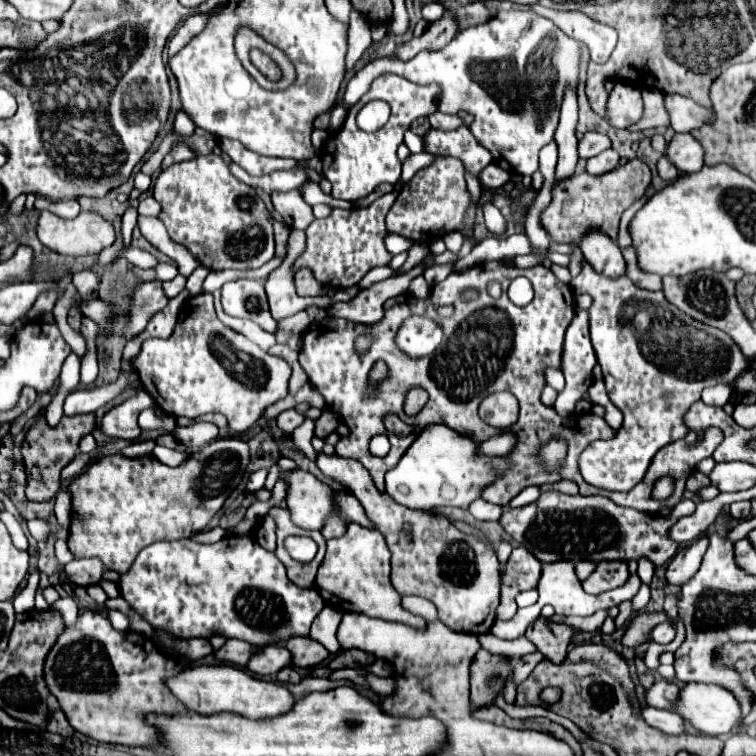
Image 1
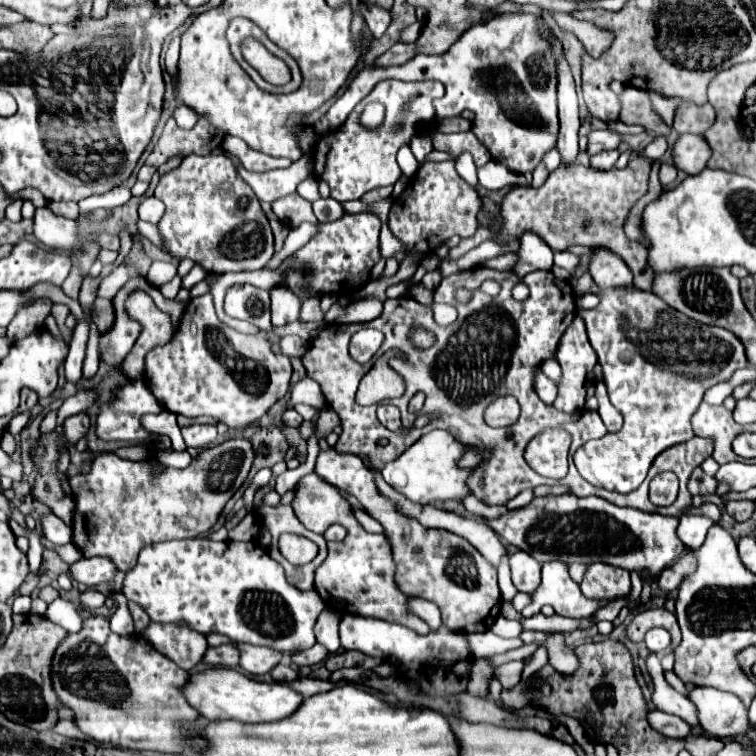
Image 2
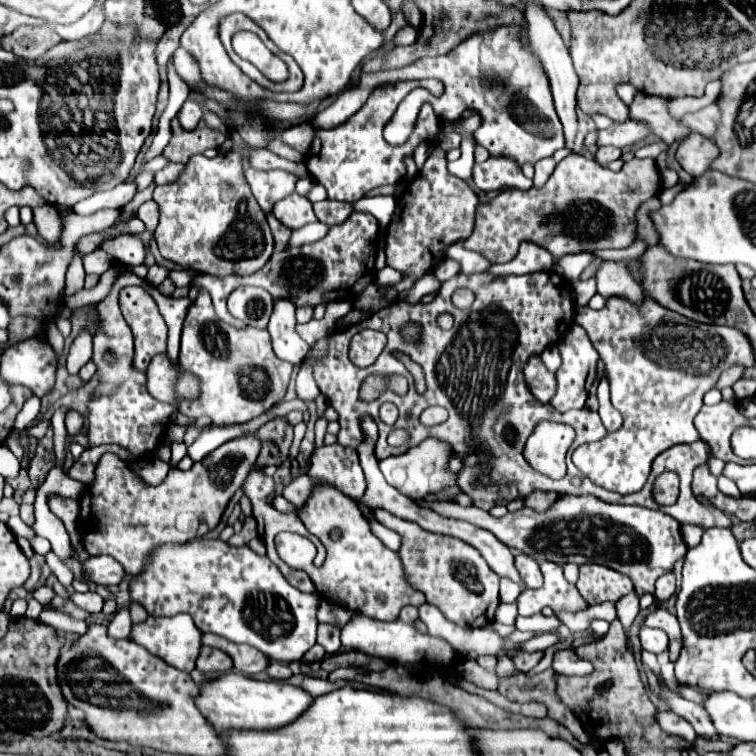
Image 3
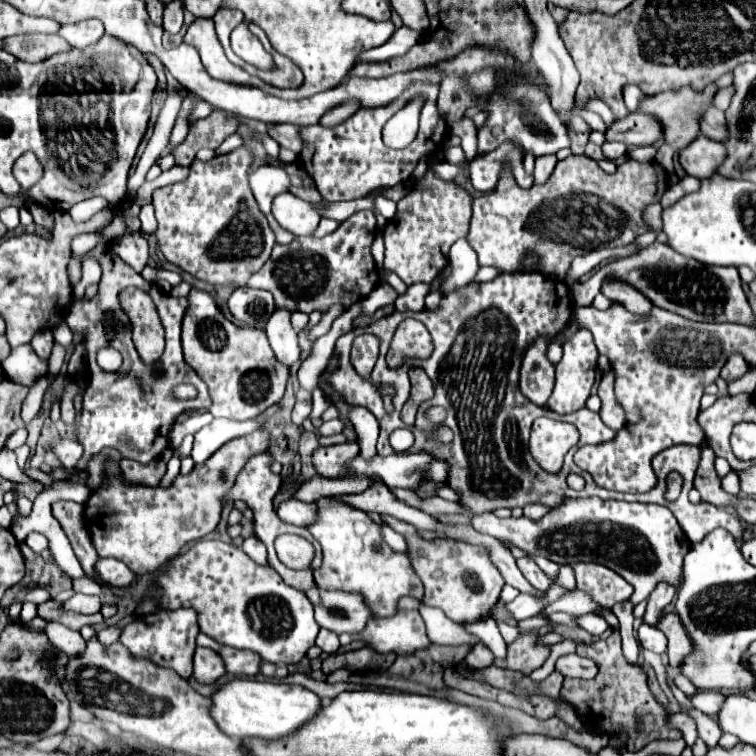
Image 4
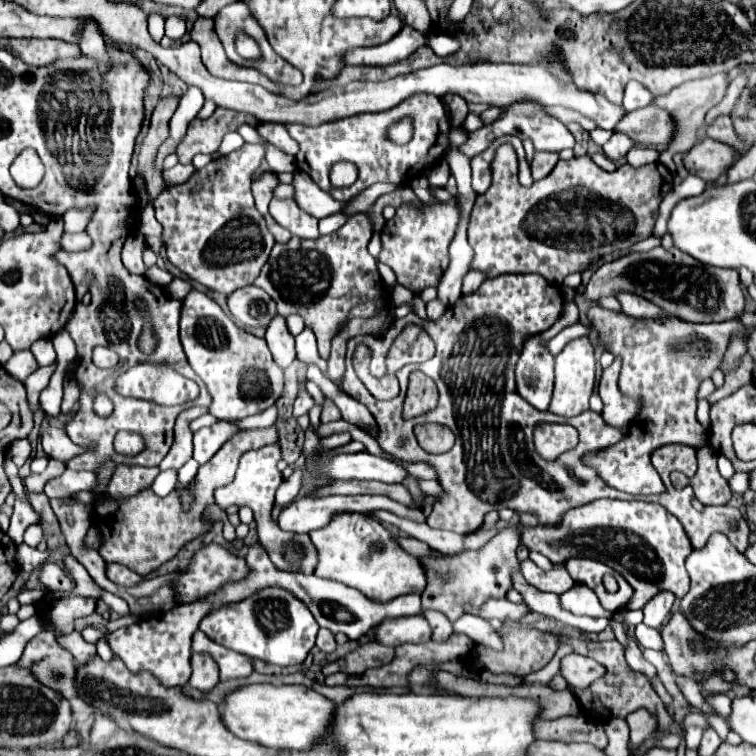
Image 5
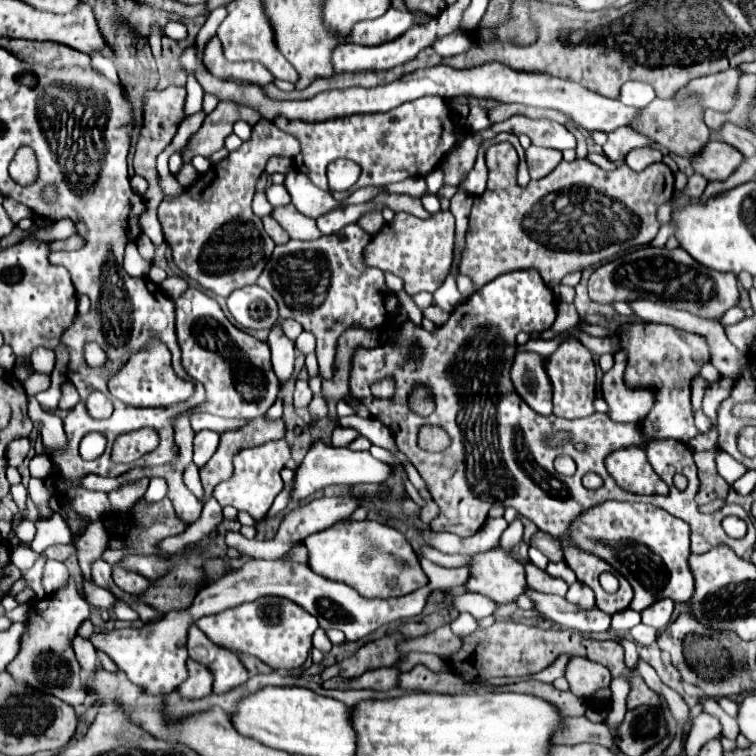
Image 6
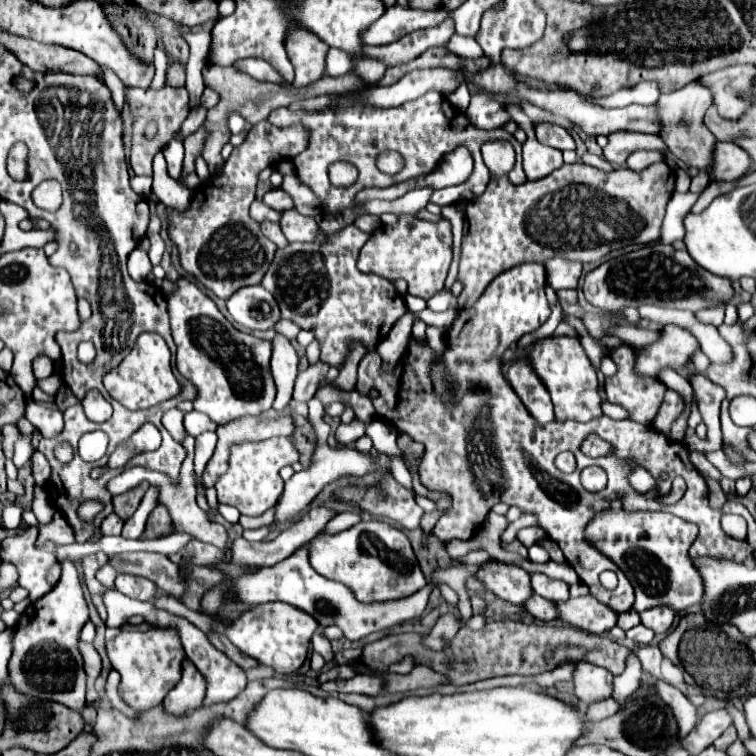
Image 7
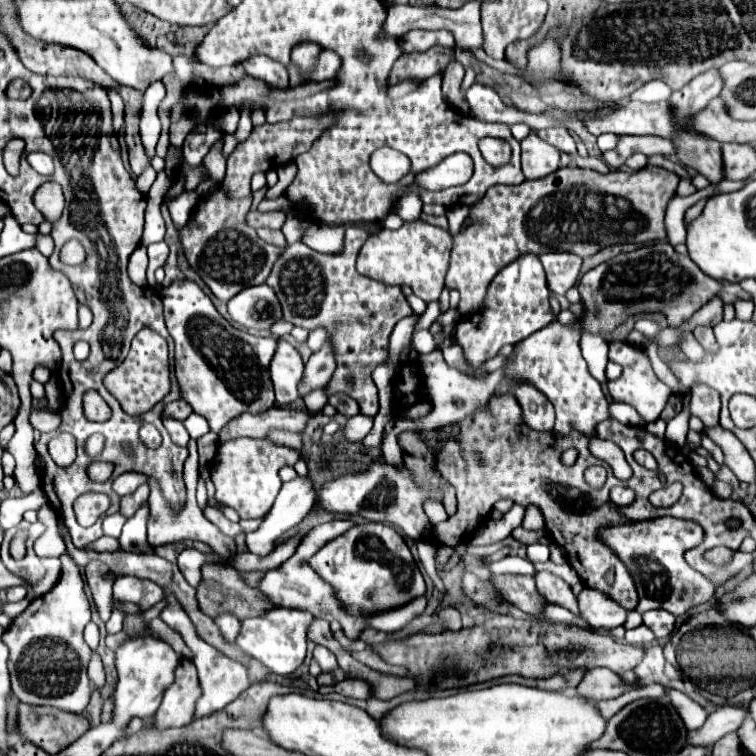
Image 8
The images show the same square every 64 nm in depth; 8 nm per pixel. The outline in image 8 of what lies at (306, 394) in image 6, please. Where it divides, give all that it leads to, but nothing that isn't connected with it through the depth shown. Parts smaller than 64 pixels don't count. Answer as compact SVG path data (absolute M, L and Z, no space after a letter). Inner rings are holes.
M326 342L322 346L322 350L312 354L304 366L304 388L300 388L300 398L310 394L312 390L324 388L328 384L328 380L332 378L334 370L336 370L334 354L330 348L330 342Z

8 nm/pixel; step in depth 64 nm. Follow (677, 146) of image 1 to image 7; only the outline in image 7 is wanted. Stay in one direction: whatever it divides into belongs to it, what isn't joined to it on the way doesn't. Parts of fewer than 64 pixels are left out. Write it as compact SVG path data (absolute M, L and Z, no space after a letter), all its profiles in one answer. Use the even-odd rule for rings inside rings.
M716 142L712 156L712 170L708 170L712 180L736 180L748 172L752 160L734 142Z

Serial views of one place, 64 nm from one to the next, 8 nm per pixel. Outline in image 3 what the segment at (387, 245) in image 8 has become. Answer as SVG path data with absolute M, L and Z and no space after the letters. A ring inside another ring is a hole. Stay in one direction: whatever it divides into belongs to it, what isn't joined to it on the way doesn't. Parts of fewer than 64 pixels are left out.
M436 148L396 200L396 210L386 232L386 262L400 272L408 272L412 278L422 278L442 260L450 244L466 240L472 234L478 202L476 192L464 180L448 172L446 152Z

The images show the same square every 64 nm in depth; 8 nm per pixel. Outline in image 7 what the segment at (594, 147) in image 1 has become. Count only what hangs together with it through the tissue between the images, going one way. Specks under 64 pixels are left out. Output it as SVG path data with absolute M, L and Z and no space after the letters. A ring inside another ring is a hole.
M692 82L692 84L684 86L682 90L664 94L656 102L660 124L662 124L660 138L664 140L668 152L674 158L682 160L684 164L688 164L692 168L698 168L698 170L708 170L710 168L710 164L712 164L712 150L714 150L714 144L716 144L716 138L704 126L704 112L708 110L710 104L712 104L710 90L700 86L698 82Z

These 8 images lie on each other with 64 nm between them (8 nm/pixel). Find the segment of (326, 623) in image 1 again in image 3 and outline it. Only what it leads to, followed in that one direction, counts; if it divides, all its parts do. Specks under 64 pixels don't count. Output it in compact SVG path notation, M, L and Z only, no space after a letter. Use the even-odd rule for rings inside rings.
M318 624L318 644L324 646L328 654L336 654L340 650L340 628L332 628L332 624Z

